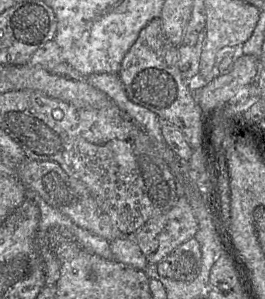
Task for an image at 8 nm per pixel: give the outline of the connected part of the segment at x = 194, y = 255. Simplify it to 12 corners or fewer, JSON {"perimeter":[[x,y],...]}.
{"perimeter":[[193,237],[156,266],[160,276],[192,282],[201,247]]}

